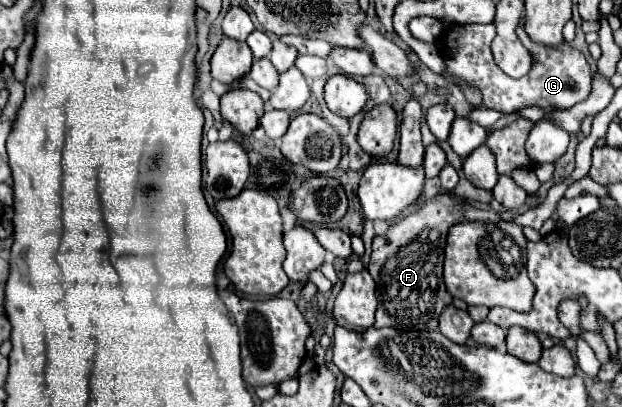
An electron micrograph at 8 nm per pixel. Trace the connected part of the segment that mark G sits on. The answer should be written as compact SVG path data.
M465 24L465 26L451 26L443 32L441 44L443 44L443 58L445 58L445 74L443 78L453 84L467 84L481 92L483 106L501 110L501 112L513 112L523 106L555 106L555 108L571 108L577 102L585 100L591 92L591 70L585 60L585 56L571 48L567 42L559 44L559 54L549 54L547 46L535 44L529 40L523 28L517 28L517 34L521 38L521 44L531 52L533 66L527 76L513 80L509 78L493 60L491 54L491 40L493 40L493 24Z

